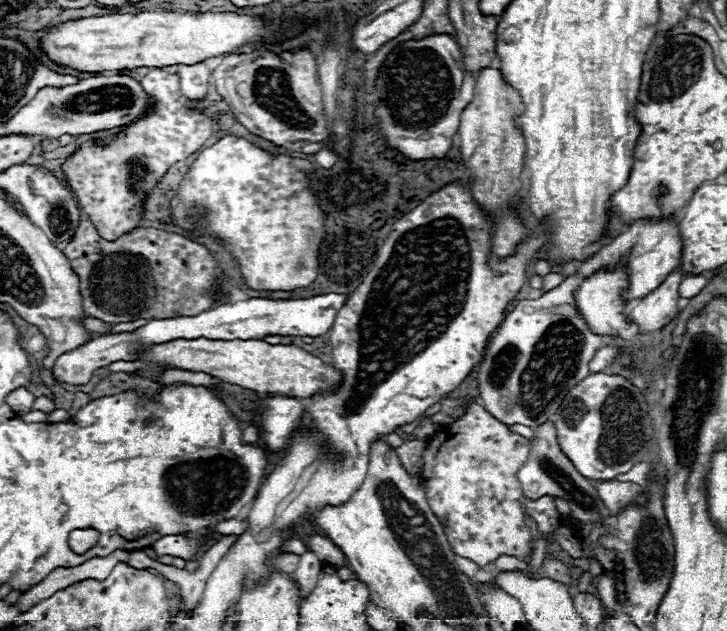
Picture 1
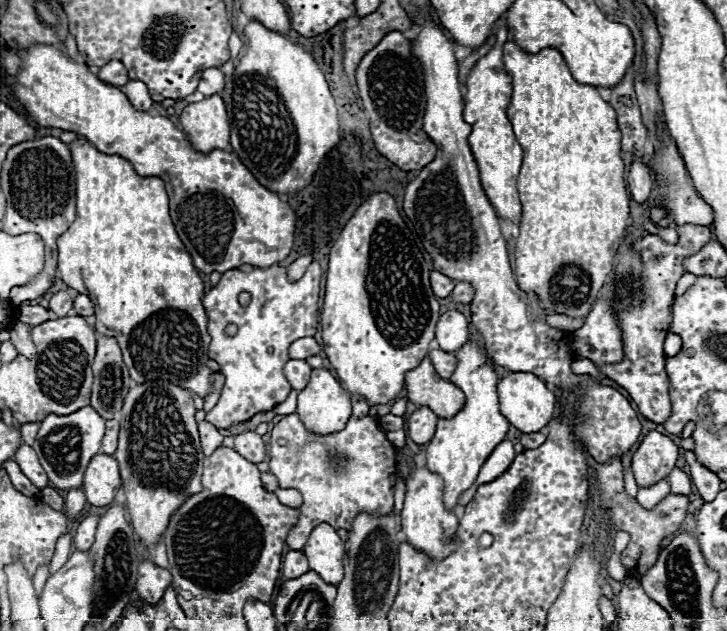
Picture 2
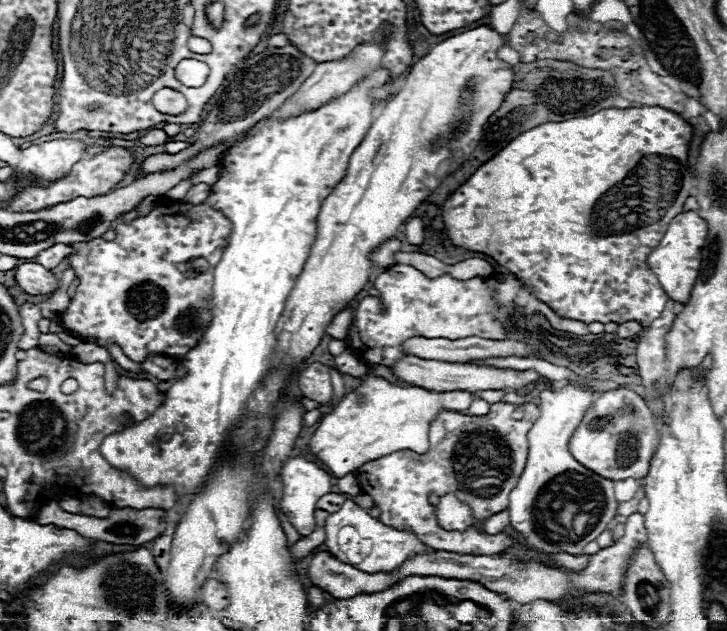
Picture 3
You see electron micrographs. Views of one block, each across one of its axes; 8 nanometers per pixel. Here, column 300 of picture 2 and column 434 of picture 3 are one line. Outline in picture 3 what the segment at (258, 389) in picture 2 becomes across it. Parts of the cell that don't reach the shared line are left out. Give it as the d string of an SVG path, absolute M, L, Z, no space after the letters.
M396 264L388 270L384 270L376 282L376 290L380 292L379 298L366 296L355 309L355 316L350 326L350 350L356 354L358 360L382 364L382 366L392 366L396 360L406 356L402 350L402 342L406 338L448 338L456 340L468 336L478 336L484 339L504 340L508 334L508 316L512 314L514 306L520 306L524 314L540 312L548 318L548 322L556 328L566 328L566 320L560 320L558 314L544 302L536 300L530 294L530 288L522 286L512 274L496 274L496 278L482 280L482 278L472 278L472 280L456 280L450 274L442 274L438 278L428 278L414 266L406 264Z

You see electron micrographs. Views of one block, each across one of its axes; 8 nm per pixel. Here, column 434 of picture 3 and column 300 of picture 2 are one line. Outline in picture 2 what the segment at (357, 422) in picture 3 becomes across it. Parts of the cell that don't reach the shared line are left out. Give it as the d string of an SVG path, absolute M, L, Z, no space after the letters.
M314 368L308 386L298 394L298 416L312 432L338 432L346 426L352 406L350 394L326 368Z

